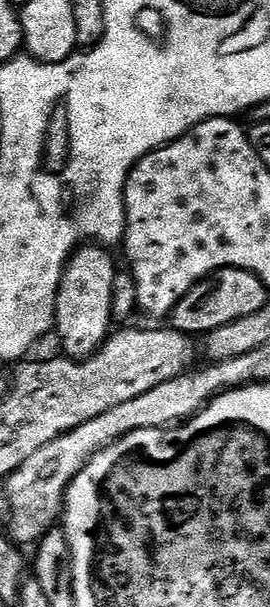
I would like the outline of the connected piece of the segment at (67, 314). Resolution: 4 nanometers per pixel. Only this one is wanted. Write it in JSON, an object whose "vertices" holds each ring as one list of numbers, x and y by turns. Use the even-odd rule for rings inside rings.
{"vertices":[[83,245,71,256,66,266,66,272,62,275,62,285,58,290,58,304,54,307,54,319,56,322,56,335,62,338,62,347,67,356,71,359,91,359,97,354,106,339,112,334,112,326,115,322,113,309,113,289,116,285,119,264,114,264,111,252,101,245]]}

